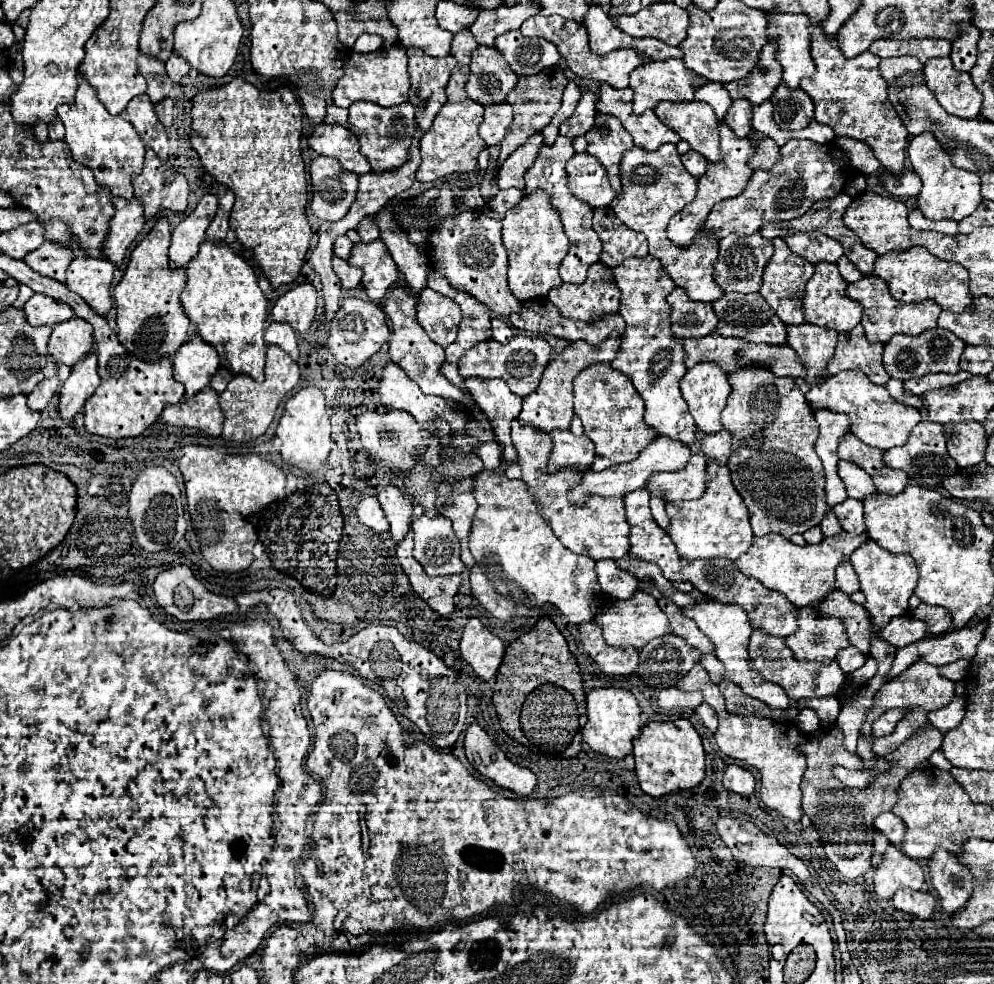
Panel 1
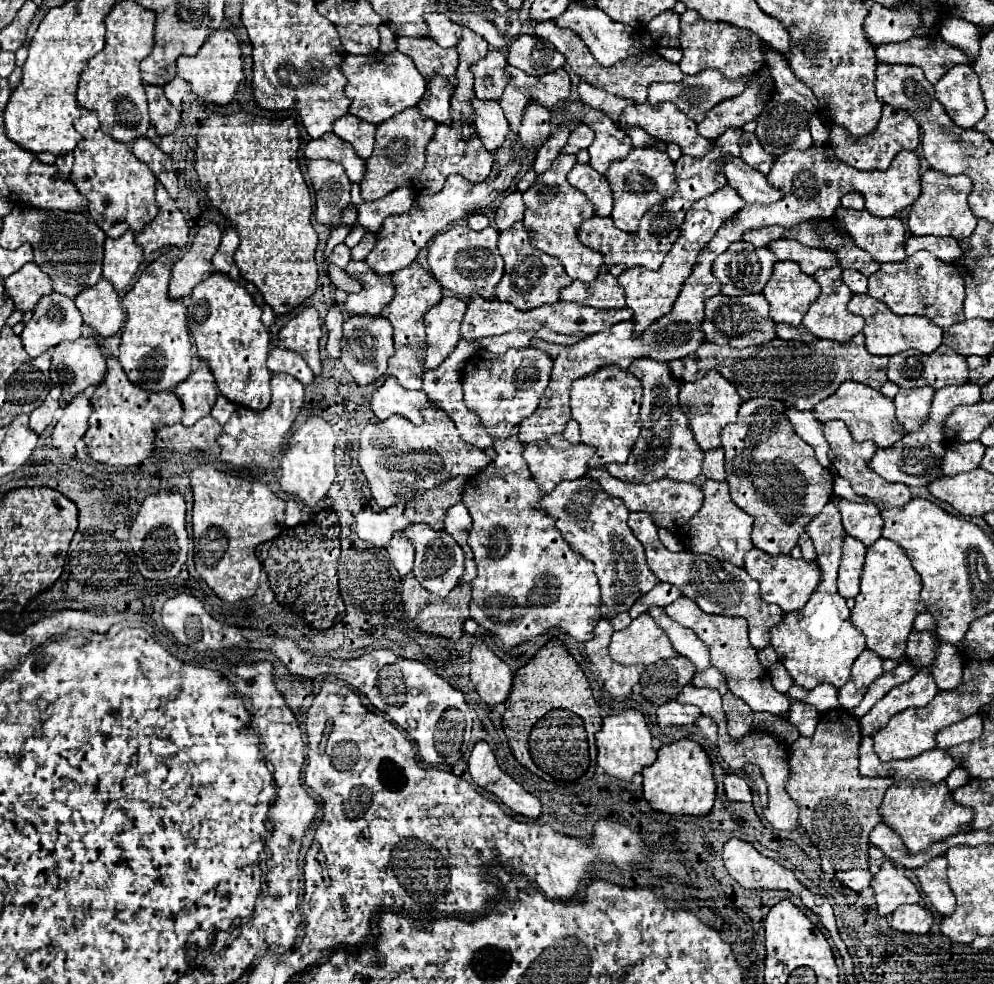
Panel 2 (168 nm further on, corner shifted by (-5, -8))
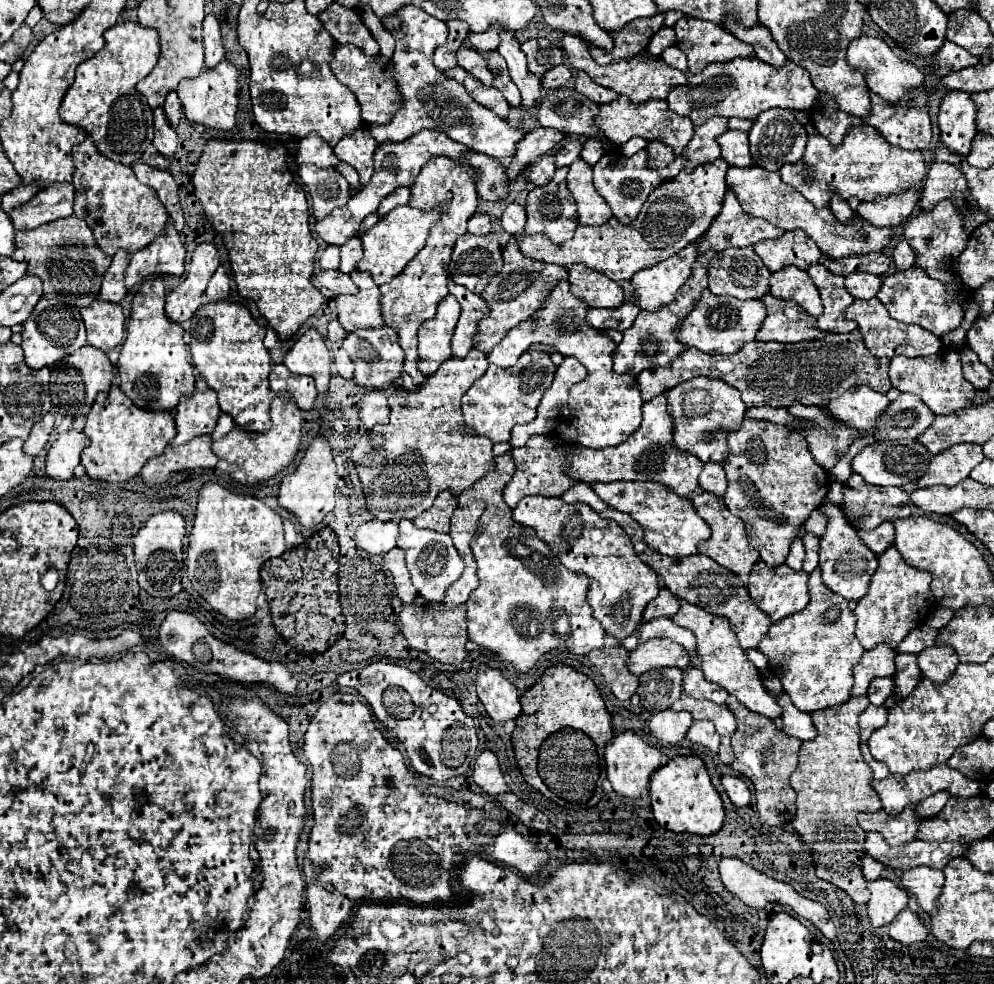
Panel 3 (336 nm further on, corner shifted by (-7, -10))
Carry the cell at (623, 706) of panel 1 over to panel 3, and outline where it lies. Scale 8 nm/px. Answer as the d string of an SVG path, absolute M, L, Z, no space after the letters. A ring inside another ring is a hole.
M622 731L612 741L608 741L604 761L606 761L606 777L610 779L612 789L616 793L620 793L622 797L636 799L636 797L640 797L640 791L648 787L650 773L666 763L666 755L662 751L658 751L656 747L650 747L646 741L642 741L642 737L638 733Z

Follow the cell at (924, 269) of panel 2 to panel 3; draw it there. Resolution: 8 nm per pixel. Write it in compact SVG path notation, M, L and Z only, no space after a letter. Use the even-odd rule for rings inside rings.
M910 267L906 271L894 271L882 277L882 287L878 291L878 299L886 305L888 313L900 323L916 323L936 337L944 337L948 331L956 329L964 319L962 303L968 299L968 287L962 281L942 283L932 279L924 269Z

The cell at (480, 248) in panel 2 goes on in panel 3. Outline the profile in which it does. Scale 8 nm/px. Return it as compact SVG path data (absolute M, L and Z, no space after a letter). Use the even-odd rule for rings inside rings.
M470 233L460 235L452 259L446 263L450 279L474 293L482 293L484 287L502 271L502 265L502 247L496 233L482 237Z

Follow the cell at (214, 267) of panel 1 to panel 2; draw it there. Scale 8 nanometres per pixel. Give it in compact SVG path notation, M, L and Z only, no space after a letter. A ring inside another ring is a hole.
M208 273L206 279L194 287L190 295L190 305L186 307L188 329L198 349L196 353L200 359L204 359L210 365L210 371L218 385L218 393L224 395L234 405L240 405L258 413L270 405L270 377L272 377L272 373L266 367L270 337L266 327L260 321L260 315L262 315L262 309L254 303L252 295L242 285L238 285L228 275L222 275L222 273Z

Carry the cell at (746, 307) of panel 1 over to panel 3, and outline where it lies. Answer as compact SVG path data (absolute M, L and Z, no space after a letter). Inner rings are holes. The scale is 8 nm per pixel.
M710 289L702 291L700 301L696 303L694 311L684 319L680 327L680 337L682 343L688 347L696 347L700 351L706 351L710 355L714 353L738 353L746 343L756 339L758 329L762 327L762 321L766 319L766 305L760 299L750 299L750 301L740 301L736 297L726 297L726 295L714 295Z

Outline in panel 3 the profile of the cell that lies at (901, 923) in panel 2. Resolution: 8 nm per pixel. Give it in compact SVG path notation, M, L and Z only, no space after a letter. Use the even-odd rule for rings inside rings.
M908 907L896 915L896 919L890 923L888 927L888 935L896 941L900 941L902 945L910 945L910 943L916 943L916 941L924 941L926 935L928 935L928 929L924 927L922 919L910 911Z

